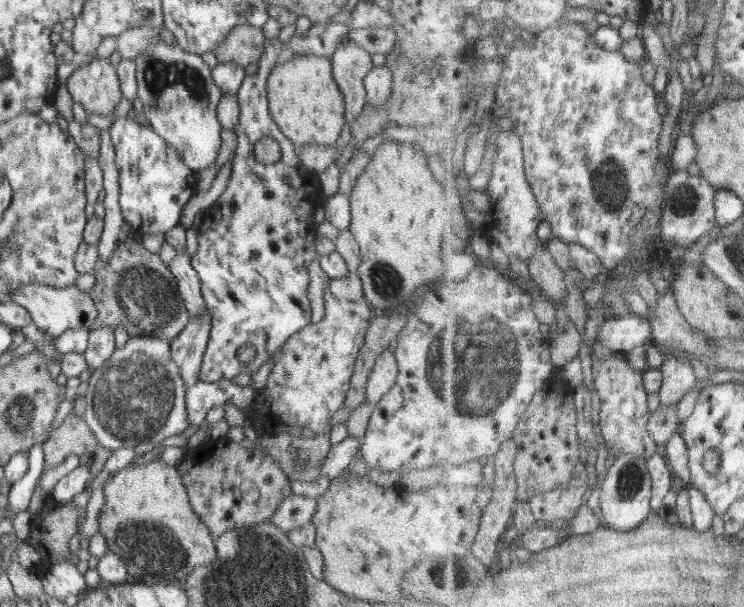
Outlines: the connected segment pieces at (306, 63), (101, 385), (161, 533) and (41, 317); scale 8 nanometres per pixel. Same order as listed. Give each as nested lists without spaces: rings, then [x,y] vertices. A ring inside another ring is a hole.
[[[311,53],[294,54],[283,64],[276,64],[267,78],[267,101],[274,122],[297,146],[312,145],[327,147],[340,139],[340,132],[346,124],[345,100],[332,74],[331,59]]]
[[[152,335],[129,336],[124,347],[114,349],[104,366],[92,372],[88,392],[83,397],[86,403],[83,419],[102,447],[115,451],[120,447],[134,448],[139,443],[152,443],[156,446],[190,427],[186,411],[186,383],[180,375],[180,368],[172,359],[171,343],[165,338]]]
[[[156,458],[147,464],[133,465],[132,462],[106,481],[104,499],[104,508],[98,516],[99,532],[106,538],[108,551],[117,554],[127,565],[130,580],[183,583],[192,570],[208,564],[216,556],[215,539],[193,510],[177,467]]]
[[[28,282],[19,286],[19,289],[11,294],[11,300],[28,310],[33,323],[39,330],[54,337],[60,336],[71,328],[90,330],[97,317],[97,308],[93,298],[75,284],[64,288],[54,288],[38,282]]]

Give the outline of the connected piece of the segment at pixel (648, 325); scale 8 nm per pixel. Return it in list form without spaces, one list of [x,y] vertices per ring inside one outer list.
[[[628,314],[626,317],[613,317],[605,320],[599,329],[598,337],[612,350],[632,352],[638,346],[649,347],[655,342],[655,328],[651,318]]]

